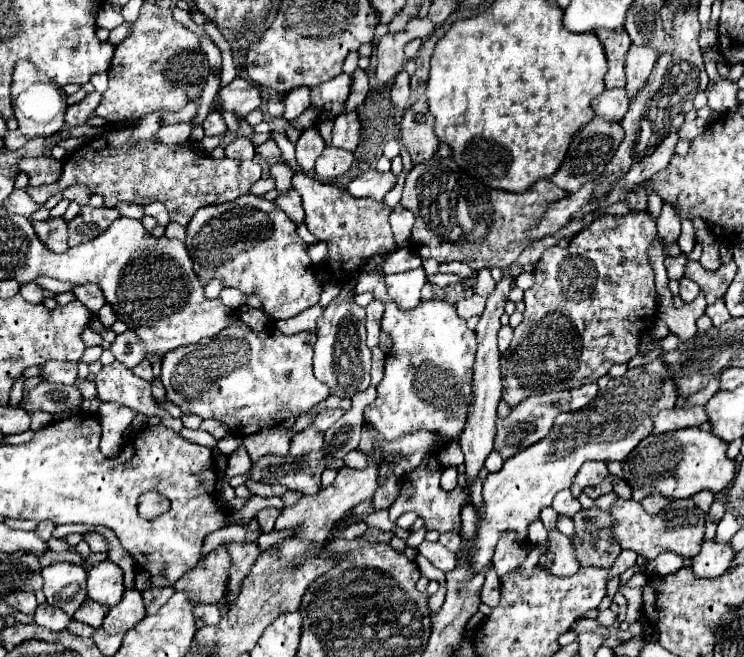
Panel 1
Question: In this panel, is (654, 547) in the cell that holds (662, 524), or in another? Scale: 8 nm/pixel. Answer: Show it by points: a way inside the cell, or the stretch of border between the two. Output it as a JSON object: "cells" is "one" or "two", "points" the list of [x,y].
{"cells":"one","points":[[647,534]]}

